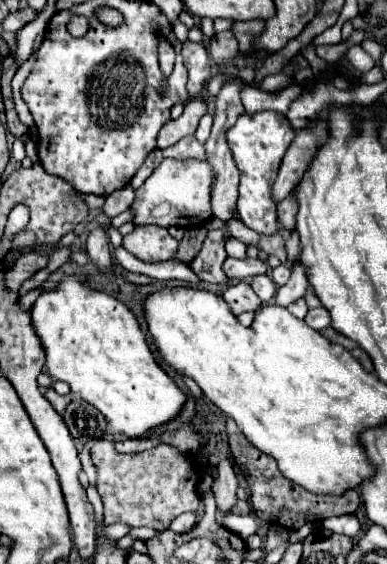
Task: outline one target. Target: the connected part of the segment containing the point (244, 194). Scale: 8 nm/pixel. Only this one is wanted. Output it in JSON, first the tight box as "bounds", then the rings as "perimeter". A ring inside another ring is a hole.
{"bounds":[227,112,295,236],"perimeter":[[[257,112],[253,116],[243,114],[237,124],[227,132],[227,142],[233,152],[233,158],[237,162],[237,168],[241,172],[241,184],[239,184],[239,214],[247,228],[255,230],[263,236],[273,236],[279,232],[279,218],[277,218],[277,204],[271,196],[271,188],[275,182],[275,168],[279,170],[279,164],[285,156],[285,150],[289,148],[291,140],[295,138],[295,130],[291,128],[285,114],[279,112]]]}

